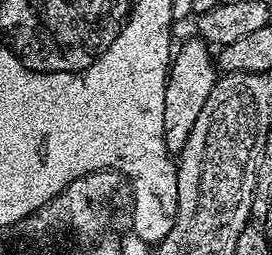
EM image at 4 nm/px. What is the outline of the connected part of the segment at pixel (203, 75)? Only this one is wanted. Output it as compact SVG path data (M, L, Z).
M193 37L180 48L176 48L168 68L165 89L165 141L171 154L177 155L184 149L185 141L197 121L205 102L209 97L219 75L210 46L202 38Z

